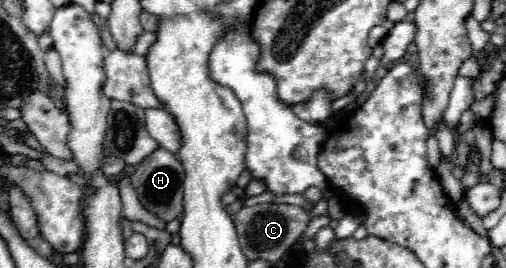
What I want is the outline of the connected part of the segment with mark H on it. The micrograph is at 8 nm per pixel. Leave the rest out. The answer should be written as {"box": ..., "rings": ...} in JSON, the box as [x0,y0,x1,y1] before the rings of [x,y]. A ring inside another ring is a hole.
{"box":[131,148,183,222],"rings":[[[157,148],[155,154],[149,154],[133,172],[131,176],[133,180],[133,186],[137,190],[137,196],[141,200],[141,204],[145,206],[145,210],[149,210],[151,214],[155,214],[157,218],[169,222],[173,218],[179,218],[181,212],[183,212],[183,206],[181,206],[181,200],[183,200],[183,166],[181,162],[177,160],[175,154],[163,150],[163,148]]]}

